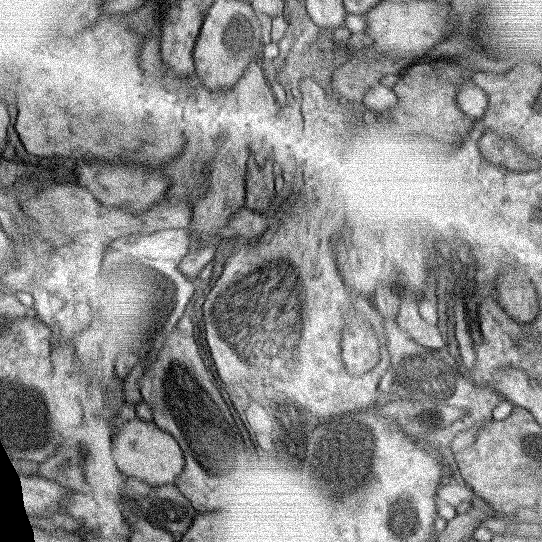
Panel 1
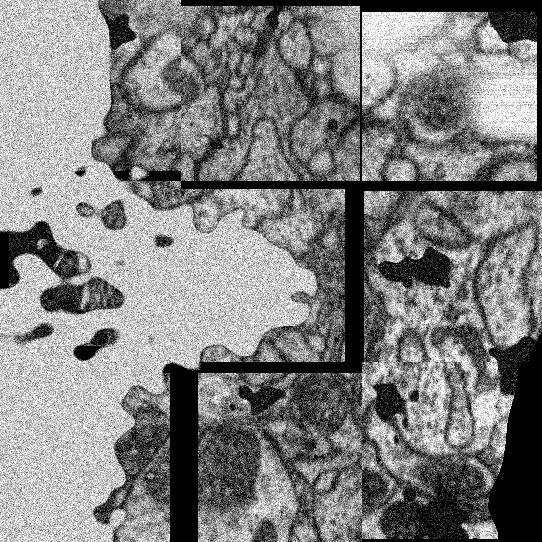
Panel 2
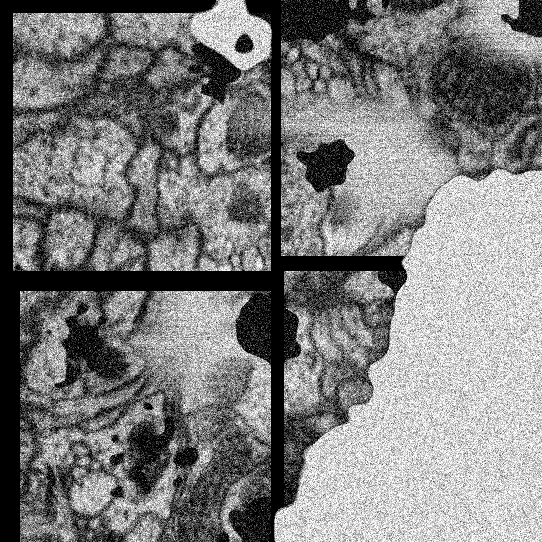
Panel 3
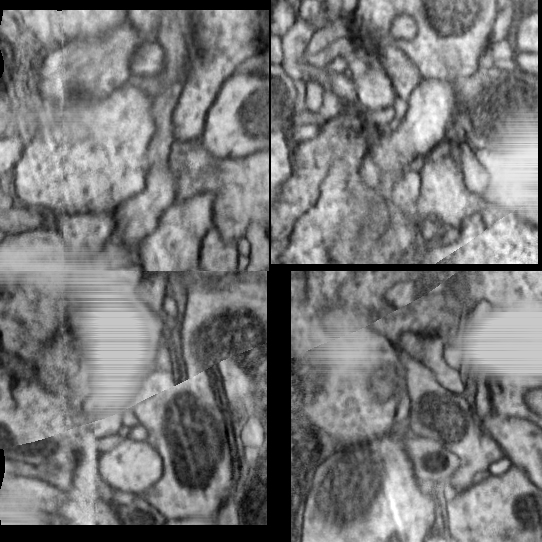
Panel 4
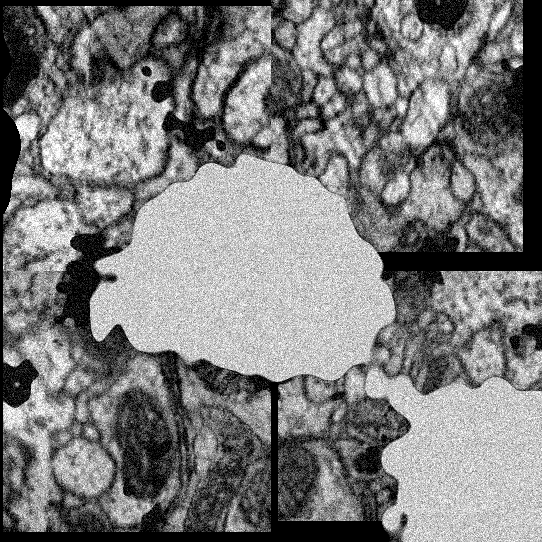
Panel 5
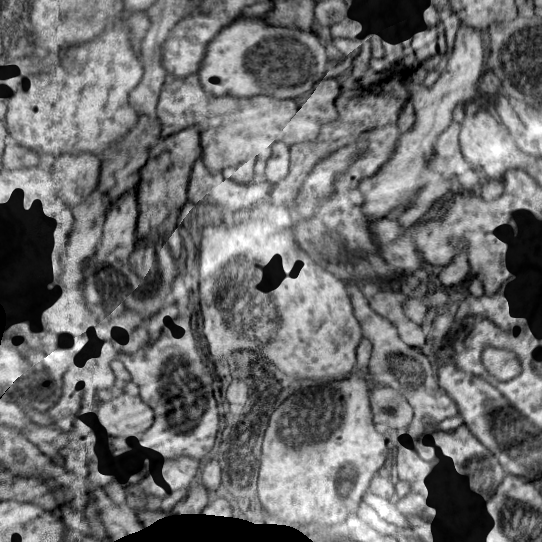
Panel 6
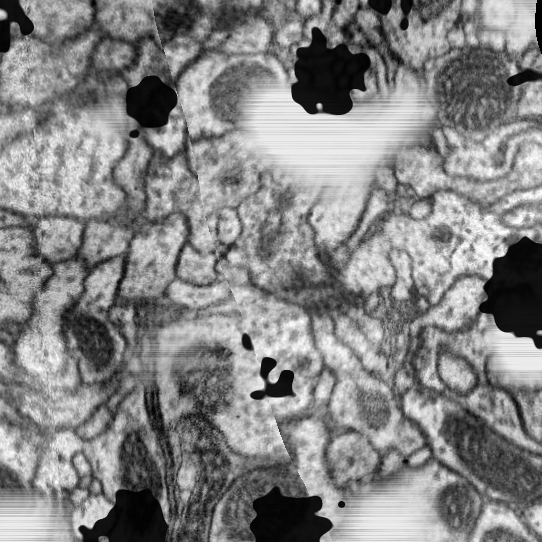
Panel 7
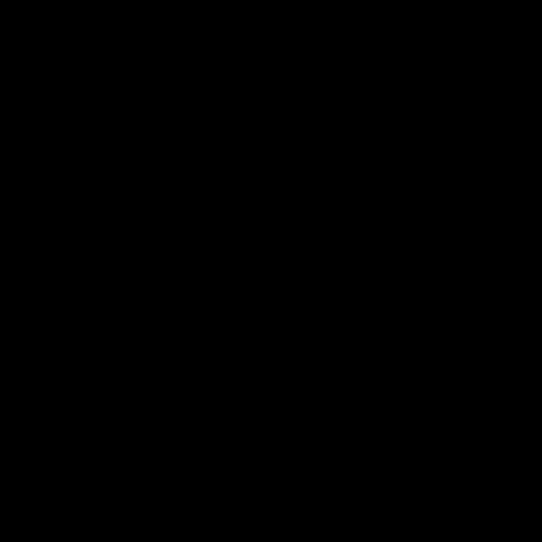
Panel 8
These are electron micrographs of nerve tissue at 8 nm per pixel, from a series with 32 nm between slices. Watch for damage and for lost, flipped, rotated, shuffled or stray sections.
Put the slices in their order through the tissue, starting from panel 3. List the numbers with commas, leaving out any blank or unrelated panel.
3, 7, 6, 4, 5, 1, 2

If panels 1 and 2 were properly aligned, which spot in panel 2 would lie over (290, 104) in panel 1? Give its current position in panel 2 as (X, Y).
(240, 139)

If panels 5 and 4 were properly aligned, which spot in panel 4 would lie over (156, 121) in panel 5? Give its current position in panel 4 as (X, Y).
(138, 143)

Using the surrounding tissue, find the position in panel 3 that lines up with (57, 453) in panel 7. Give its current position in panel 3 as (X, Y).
(54, 441)

